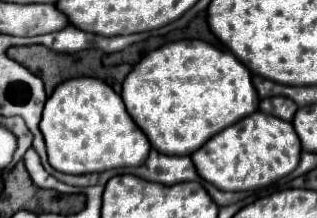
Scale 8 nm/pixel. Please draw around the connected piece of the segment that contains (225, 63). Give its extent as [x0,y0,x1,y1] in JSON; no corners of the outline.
[122,40,258,154]

